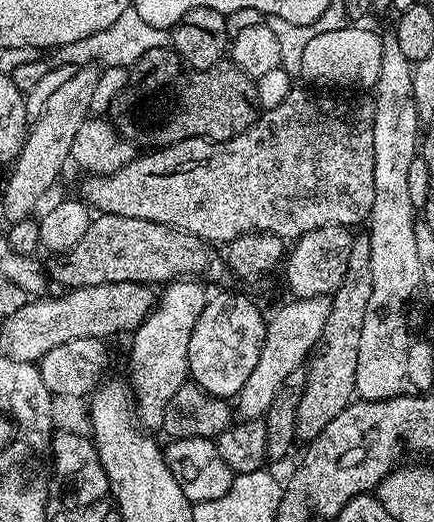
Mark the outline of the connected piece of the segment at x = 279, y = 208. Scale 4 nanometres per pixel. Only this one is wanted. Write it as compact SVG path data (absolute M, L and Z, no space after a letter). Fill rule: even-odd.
M291 91L282 96L276 107L268 107L255 120L254 125L237 137L222 141L208 141L206 139L186 139L180 143L174 143L171 147L160 147L148 150L146 153L136 154L117 173L112 175L87 175L83 183L82 198L96 212L104 215L116 215L117 217L137 217L141 221L157 221L161 225L175 227L178 231L189 233L198 239L204 239L212 245L226 245L232 243L237 237L241 237L250 231L264 231L281 237L284 241L300 239L307 231L321 229L327 223L348 229L355 229L358 223L366 224L371 218L373 209L373 133L371 132L372 112L367 111L351 99L334 99L334 94L319 93L323 95L310 95L307 91Z

